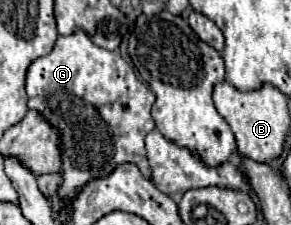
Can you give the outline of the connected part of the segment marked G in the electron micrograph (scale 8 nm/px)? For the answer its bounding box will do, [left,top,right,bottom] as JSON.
[26,31,156,201]

